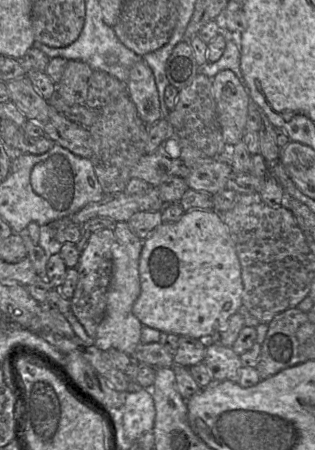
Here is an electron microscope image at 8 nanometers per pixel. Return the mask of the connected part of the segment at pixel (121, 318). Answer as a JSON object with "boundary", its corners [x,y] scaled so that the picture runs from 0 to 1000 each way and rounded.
{"boundary":[[[375,491],[362,507],[356,544],[356,613],[340,647],[333,702],[308,727],[302,769],[324,778],[365,773],[416,791],[432,769],[448,762],[451,720],[422,698],[422,678],[448,651],[441,582],[454,551],[448,533],[413,507],[406,493]]]}

